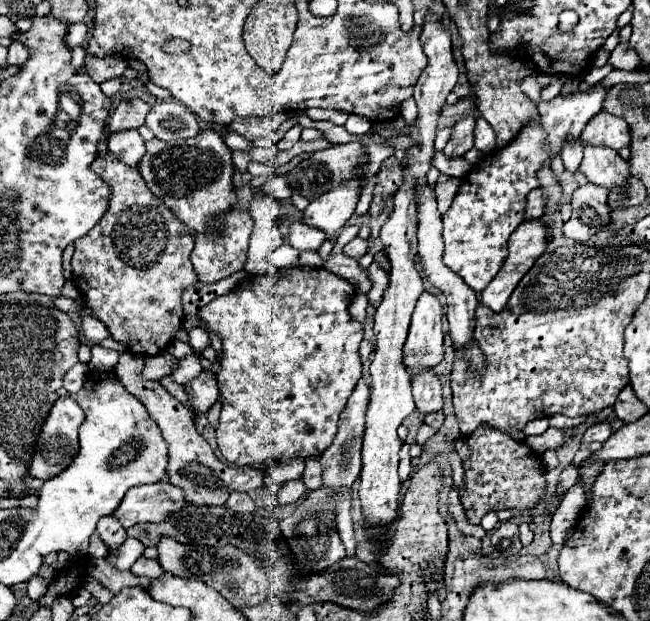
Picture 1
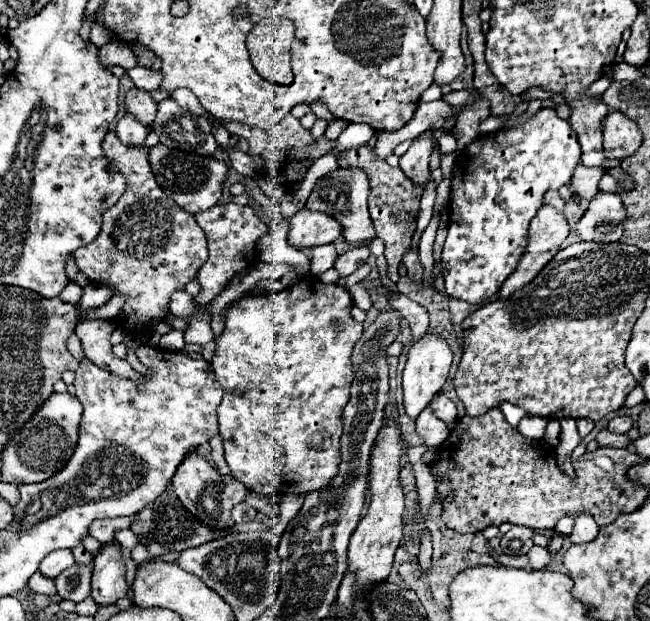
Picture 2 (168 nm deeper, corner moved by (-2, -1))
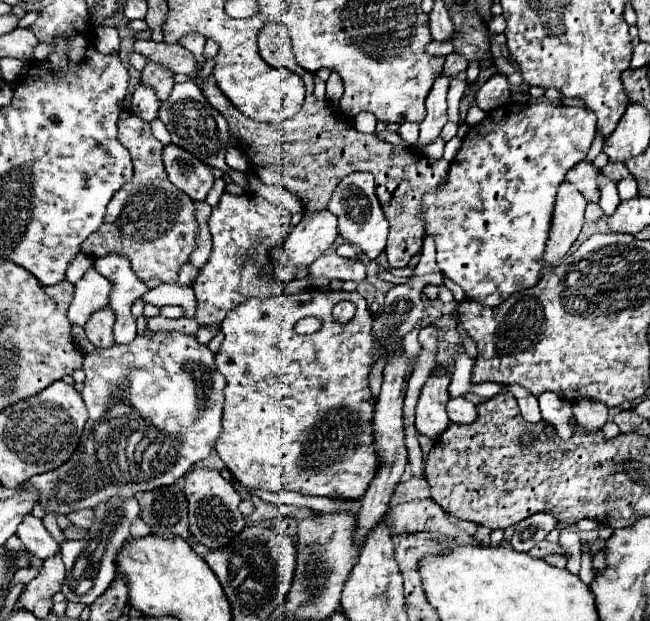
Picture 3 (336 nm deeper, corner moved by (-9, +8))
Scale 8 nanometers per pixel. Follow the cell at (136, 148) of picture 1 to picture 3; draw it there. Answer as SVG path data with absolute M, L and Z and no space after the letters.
M137 86L131 96L131 112L137 114L143 122L153 122L157 118L159 100L155 98L155 92L149 86Z

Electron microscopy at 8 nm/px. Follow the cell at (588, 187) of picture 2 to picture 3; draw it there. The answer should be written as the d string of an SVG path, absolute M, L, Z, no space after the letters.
M599 172L597 176L597 184L599 184L599 206L605 214L611 214L611 210L615 210L615 206L621 202L617 196L617 186L603 172Z

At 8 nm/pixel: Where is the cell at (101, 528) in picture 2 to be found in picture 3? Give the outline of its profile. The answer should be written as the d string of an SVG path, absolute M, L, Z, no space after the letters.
M79 510L79 512L71 514L69 520L79 528L91 528L91 524L95 520L95 512L93 510Z

